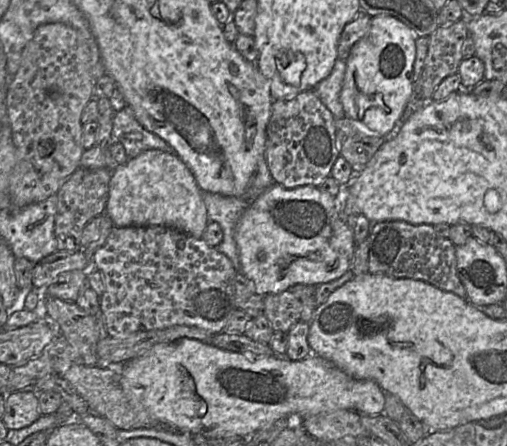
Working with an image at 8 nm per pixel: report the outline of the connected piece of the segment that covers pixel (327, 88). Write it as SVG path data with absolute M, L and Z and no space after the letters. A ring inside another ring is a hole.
M337 58L330 75L312 89L335 119L345 117L345 111L340 101L345 72L346 60Z

